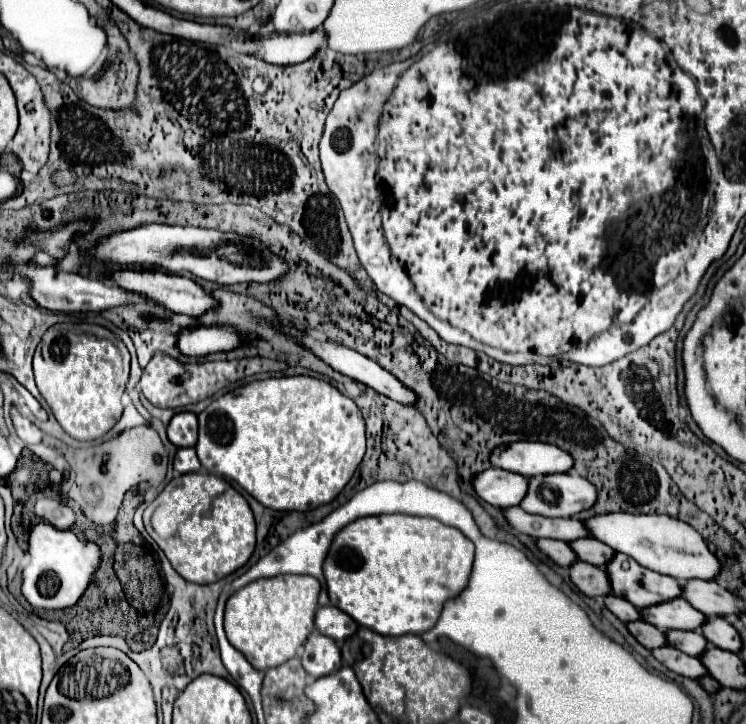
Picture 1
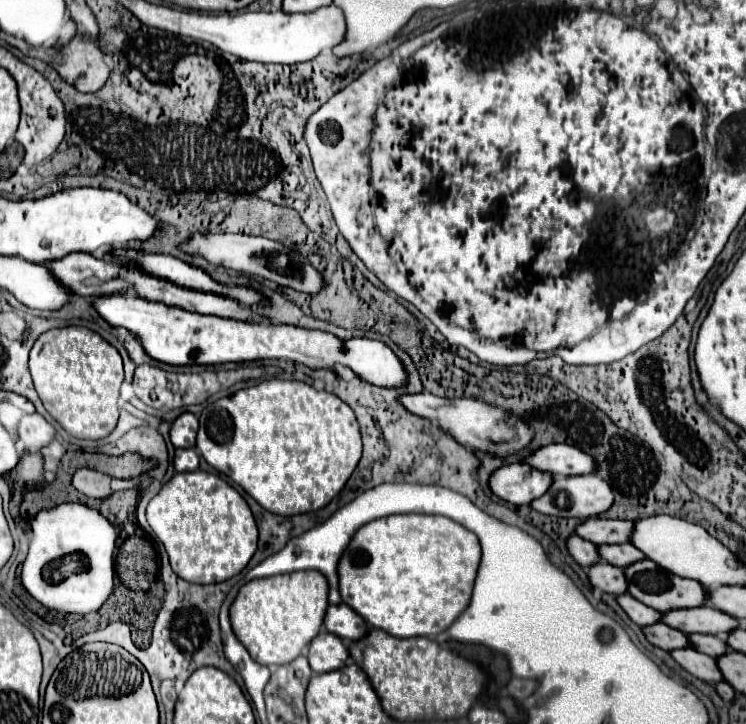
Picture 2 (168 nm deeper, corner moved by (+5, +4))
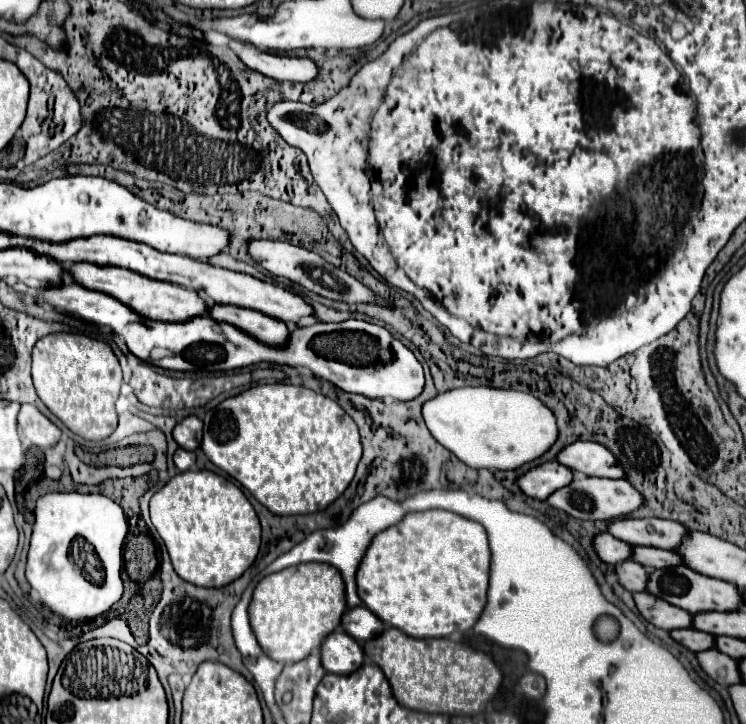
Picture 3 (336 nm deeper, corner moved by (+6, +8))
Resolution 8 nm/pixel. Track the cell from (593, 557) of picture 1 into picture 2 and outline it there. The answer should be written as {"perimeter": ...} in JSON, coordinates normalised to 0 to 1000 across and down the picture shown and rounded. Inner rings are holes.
{"perimeter":[[[814,751],[814,754],[800,754],[800,762],[806,762],[806,773],[822,779],[822,782],[830,782],[830,785],[838,785],[859,771],[865,771],[851,754],[846,751]]]}

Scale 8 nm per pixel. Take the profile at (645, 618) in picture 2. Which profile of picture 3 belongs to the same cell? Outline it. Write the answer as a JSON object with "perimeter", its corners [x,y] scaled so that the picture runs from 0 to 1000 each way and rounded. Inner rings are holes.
{"perimeter":[[[855,818],[850,820],[850,829],[853,829],[858,848],[882,867],[906,870],[906,867],[928,865],[930,851],[925,845],[917,845],[914,840],[895,834],[893,829],[885,829],[882,823],[871,823],[871,818]]]}

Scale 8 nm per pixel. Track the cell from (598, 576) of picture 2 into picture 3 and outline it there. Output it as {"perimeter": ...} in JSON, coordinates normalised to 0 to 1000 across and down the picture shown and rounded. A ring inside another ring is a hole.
{"perimeter":[[[839,773],[826,782],[826,790],[831,796],[831,807],[847,820],[866,815],[863,807],[869,804],[869,785],[863,785],[861,779],[853,779],[850,773]]]}

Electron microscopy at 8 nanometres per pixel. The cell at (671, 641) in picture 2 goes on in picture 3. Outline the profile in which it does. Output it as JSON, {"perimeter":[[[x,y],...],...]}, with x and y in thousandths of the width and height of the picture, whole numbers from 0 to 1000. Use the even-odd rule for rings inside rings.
{"perimeter":[[[912,867],[912,870],[903,870],[901,873],[901,881],[909,884],[909,887],[914,887],[928,901],[944,901],[944,898],[960,895],[957,892],[957,881],[952,876],[946,876],[946,873],[933,870],[933,867]]]}

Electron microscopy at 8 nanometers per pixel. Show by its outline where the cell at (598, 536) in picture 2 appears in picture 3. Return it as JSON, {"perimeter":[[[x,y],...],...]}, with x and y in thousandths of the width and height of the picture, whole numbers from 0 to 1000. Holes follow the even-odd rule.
{"perimeter":[[[831,715],[815,727],[815,735],[847,754],[877,754],[906,760],[922,740],[920,727],[885,715]]]}

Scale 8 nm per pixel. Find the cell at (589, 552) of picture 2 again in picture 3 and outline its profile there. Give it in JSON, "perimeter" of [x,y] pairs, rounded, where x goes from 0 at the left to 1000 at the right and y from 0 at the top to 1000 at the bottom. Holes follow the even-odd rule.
{"perimeter":[[[815,735],[812,738],[802,738],[796,743],[796,757],[799,757],[804,773],[812,776],[812,779],[820,779],[820,782],[847,771],[847,762],[850,762],[847,751],[842,751],[836,746],[828,746],[828,743],[818,740]]]}

